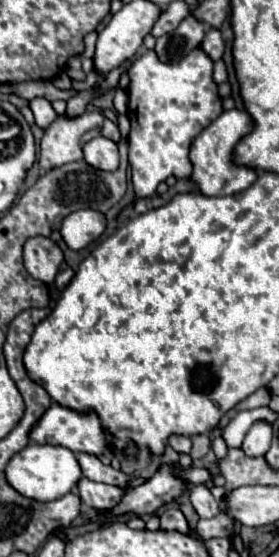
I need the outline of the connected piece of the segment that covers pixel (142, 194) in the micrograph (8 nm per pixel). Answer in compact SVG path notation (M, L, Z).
M198 46L190 54L186 54L178 64L162 64L154 50L146 50L128 70L130 86L128 86L128 118L132 130L128 134L128 158L132 168L132 186L136 198L148 198L156 192L156 186L164 182L168 176L190 178L192 162L188 158L192 140L222 114L222 100L218 96L218 86L212 78L214 62L212 58Z

